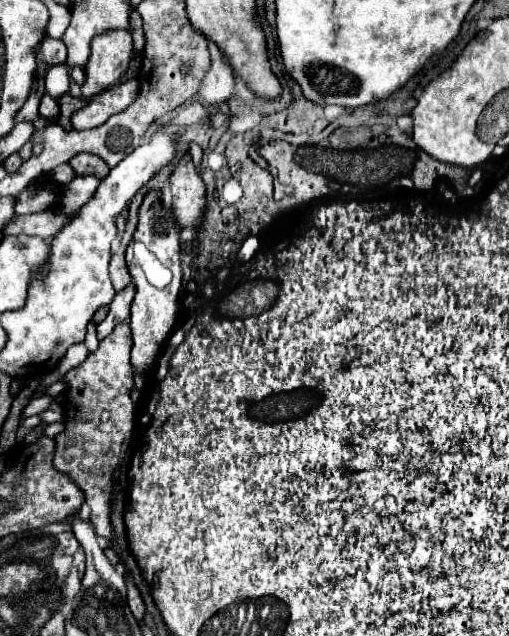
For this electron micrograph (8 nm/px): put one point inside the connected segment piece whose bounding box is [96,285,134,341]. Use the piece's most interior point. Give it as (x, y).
(119, 311)

